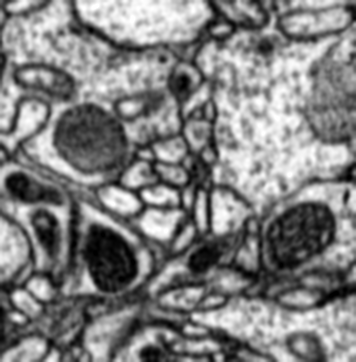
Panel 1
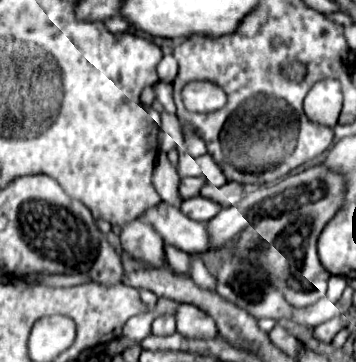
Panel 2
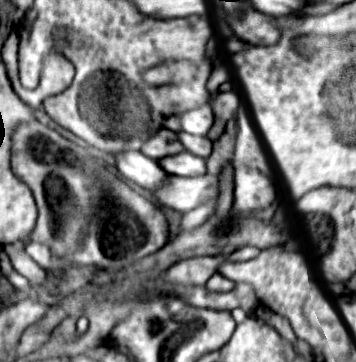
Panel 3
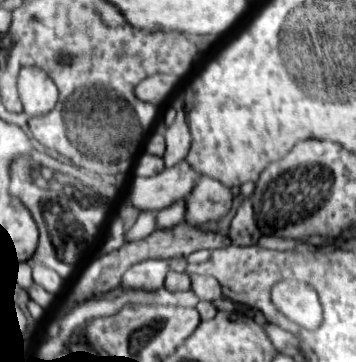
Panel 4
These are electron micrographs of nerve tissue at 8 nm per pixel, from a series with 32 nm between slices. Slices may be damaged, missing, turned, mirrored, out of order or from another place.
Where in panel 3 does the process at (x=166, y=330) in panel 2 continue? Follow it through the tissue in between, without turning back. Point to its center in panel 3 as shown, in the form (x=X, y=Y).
(x=215, y=283)

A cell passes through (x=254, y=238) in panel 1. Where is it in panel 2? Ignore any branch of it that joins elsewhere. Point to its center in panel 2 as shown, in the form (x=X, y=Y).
(x=108, y=270)

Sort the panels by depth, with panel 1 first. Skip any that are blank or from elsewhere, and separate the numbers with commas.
1, 3, 4, 2

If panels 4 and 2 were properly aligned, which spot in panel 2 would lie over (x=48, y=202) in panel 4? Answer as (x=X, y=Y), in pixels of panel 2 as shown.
(x=309, y=214)

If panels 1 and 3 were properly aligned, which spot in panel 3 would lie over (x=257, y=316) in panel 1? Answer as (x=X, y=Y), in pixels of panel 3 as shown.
(x=286, y=274)

